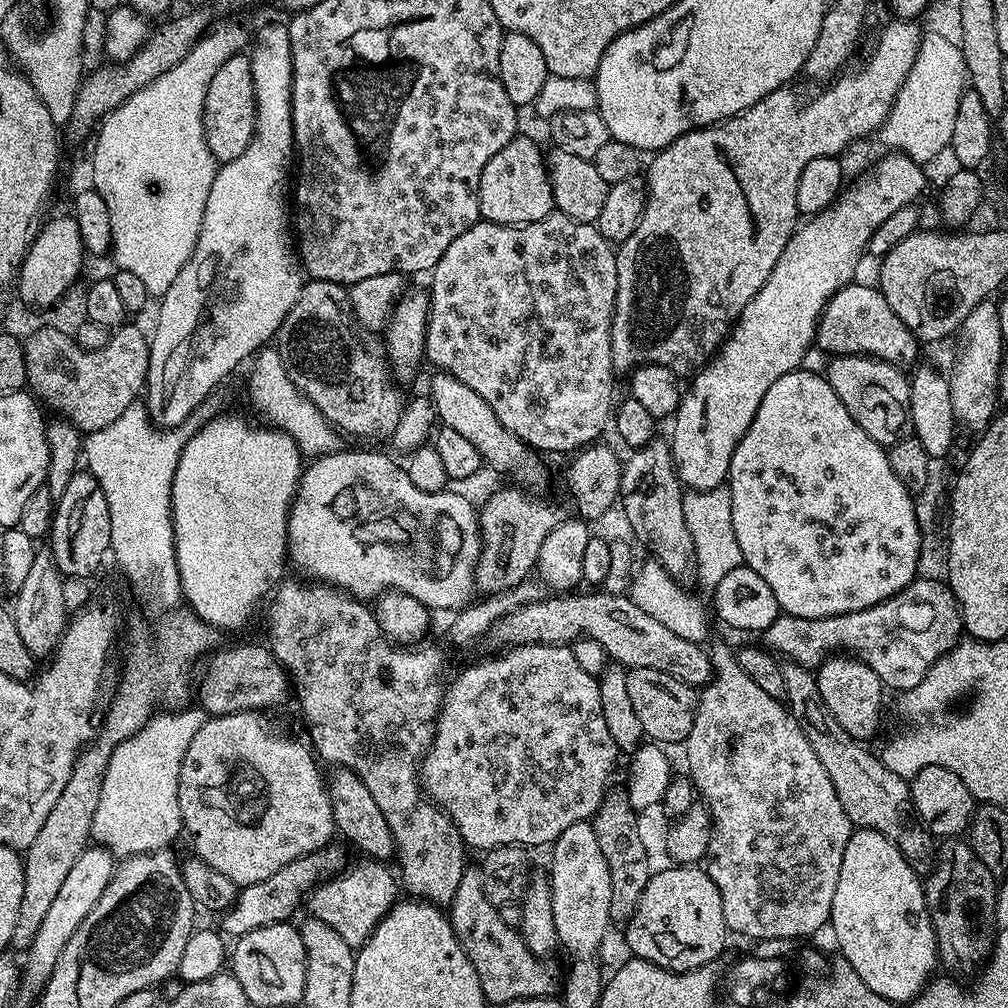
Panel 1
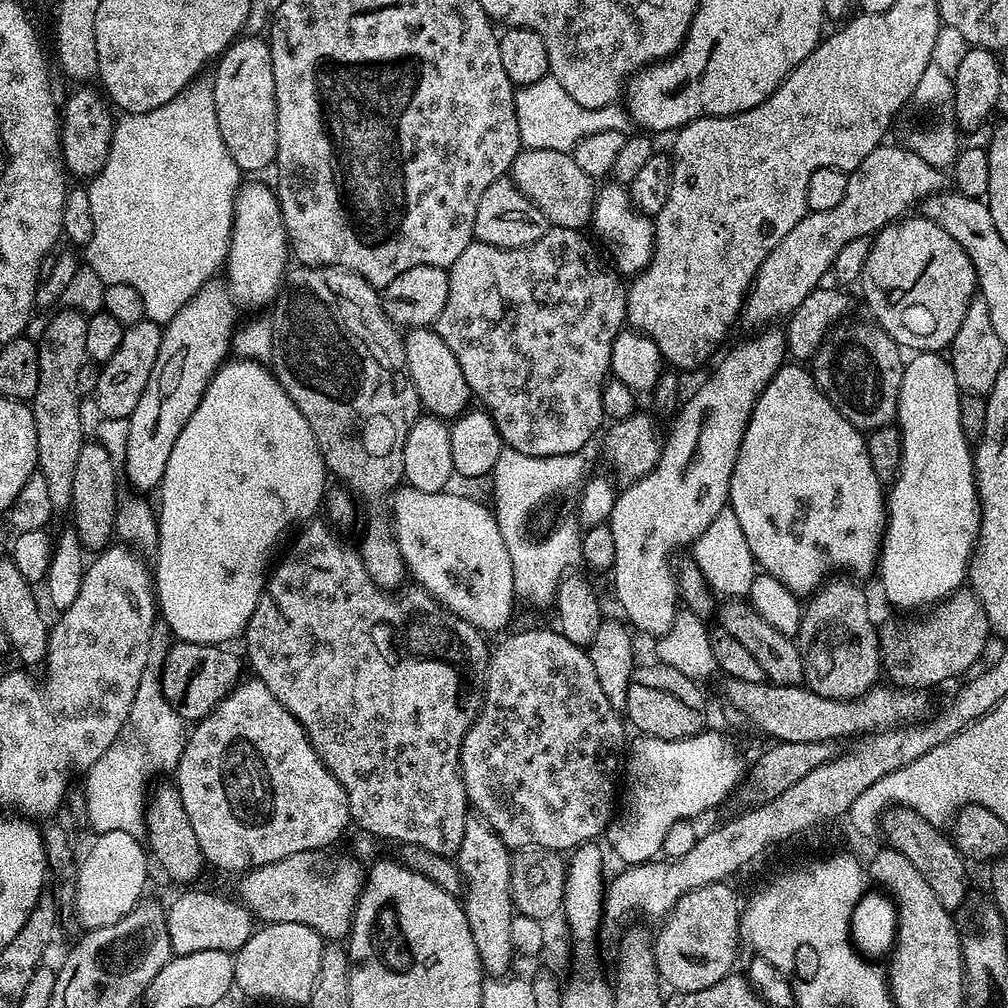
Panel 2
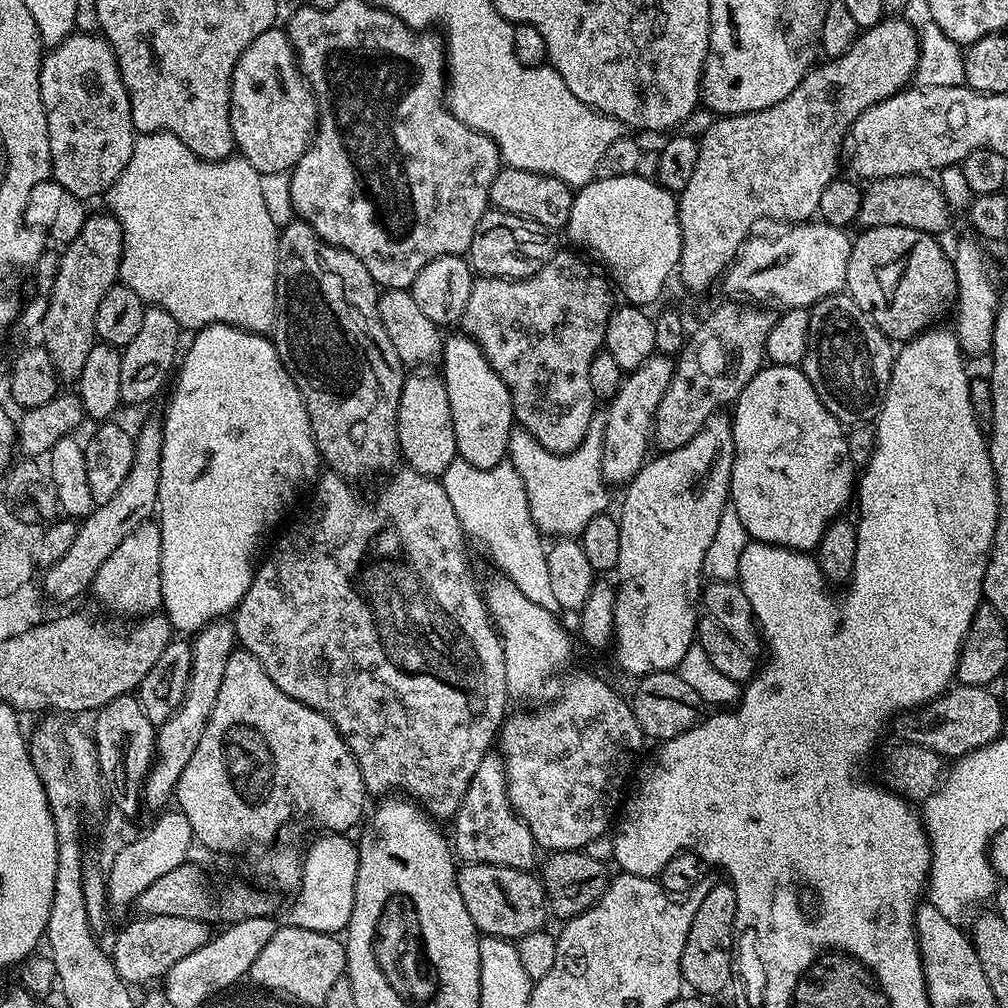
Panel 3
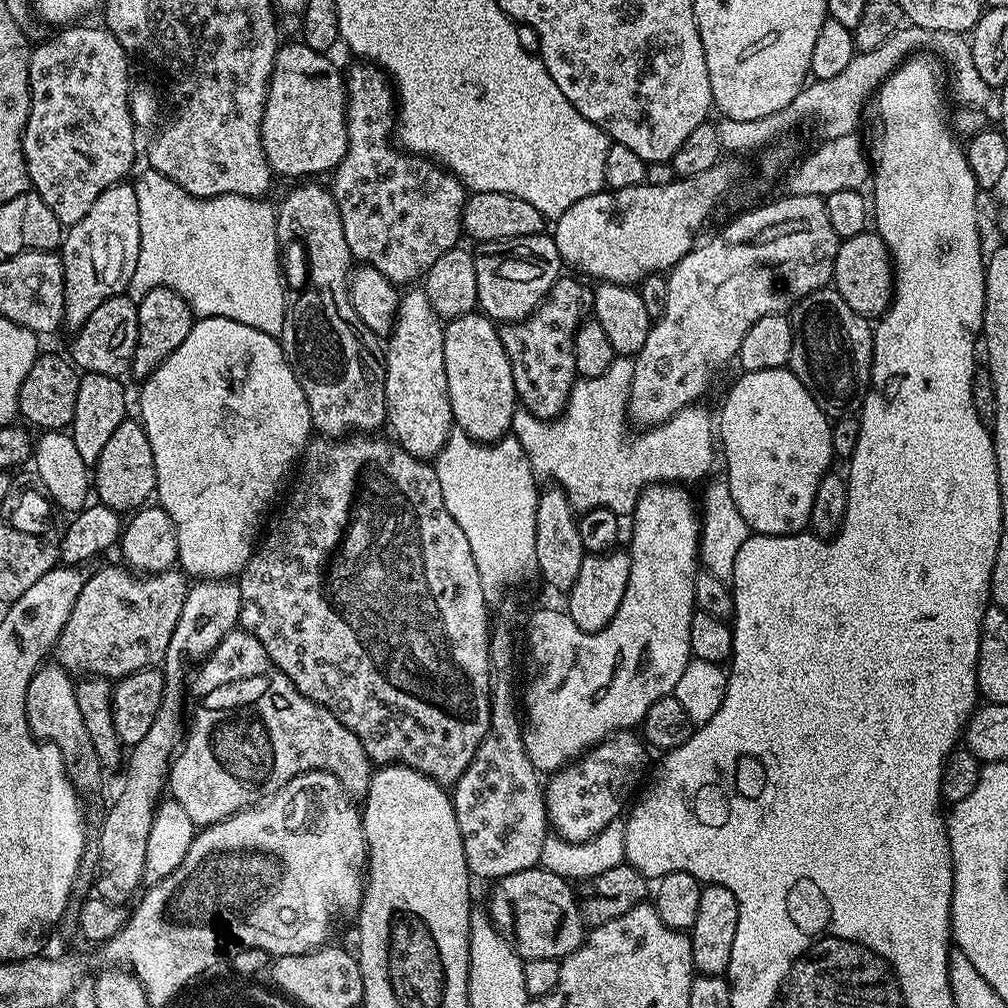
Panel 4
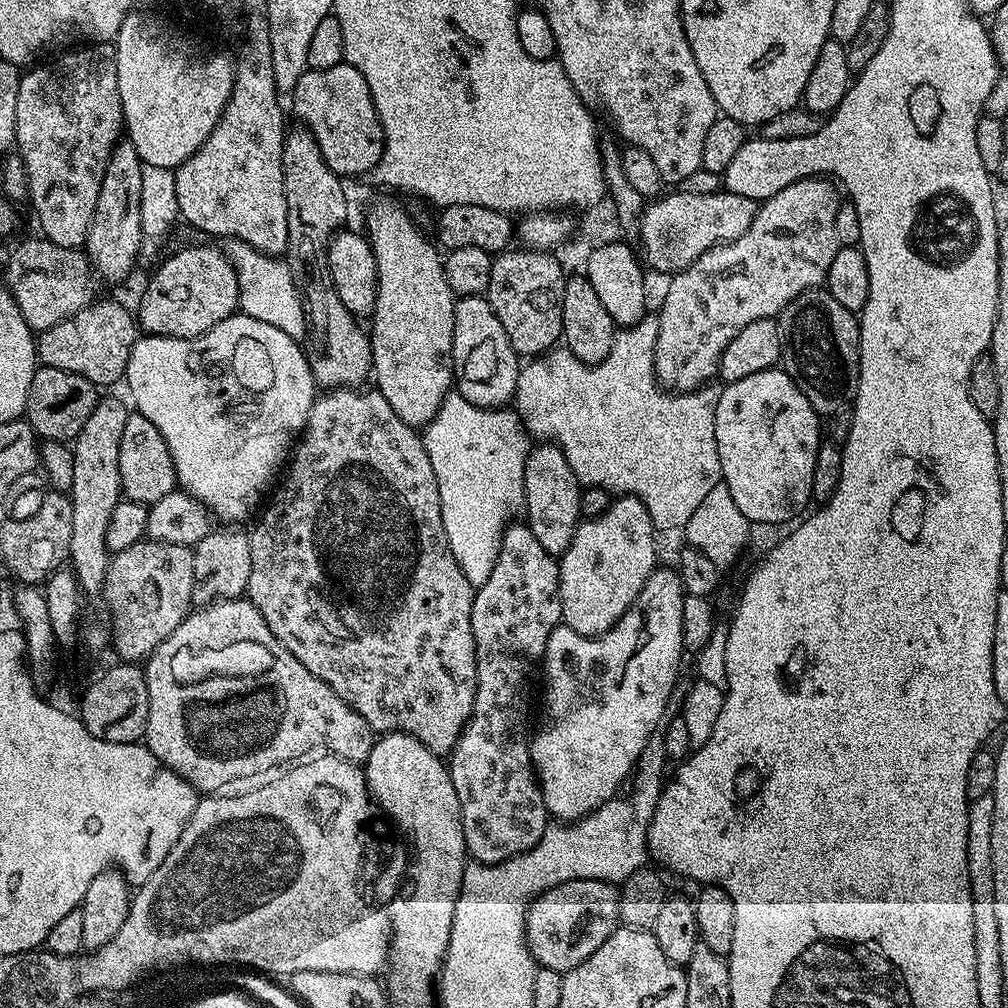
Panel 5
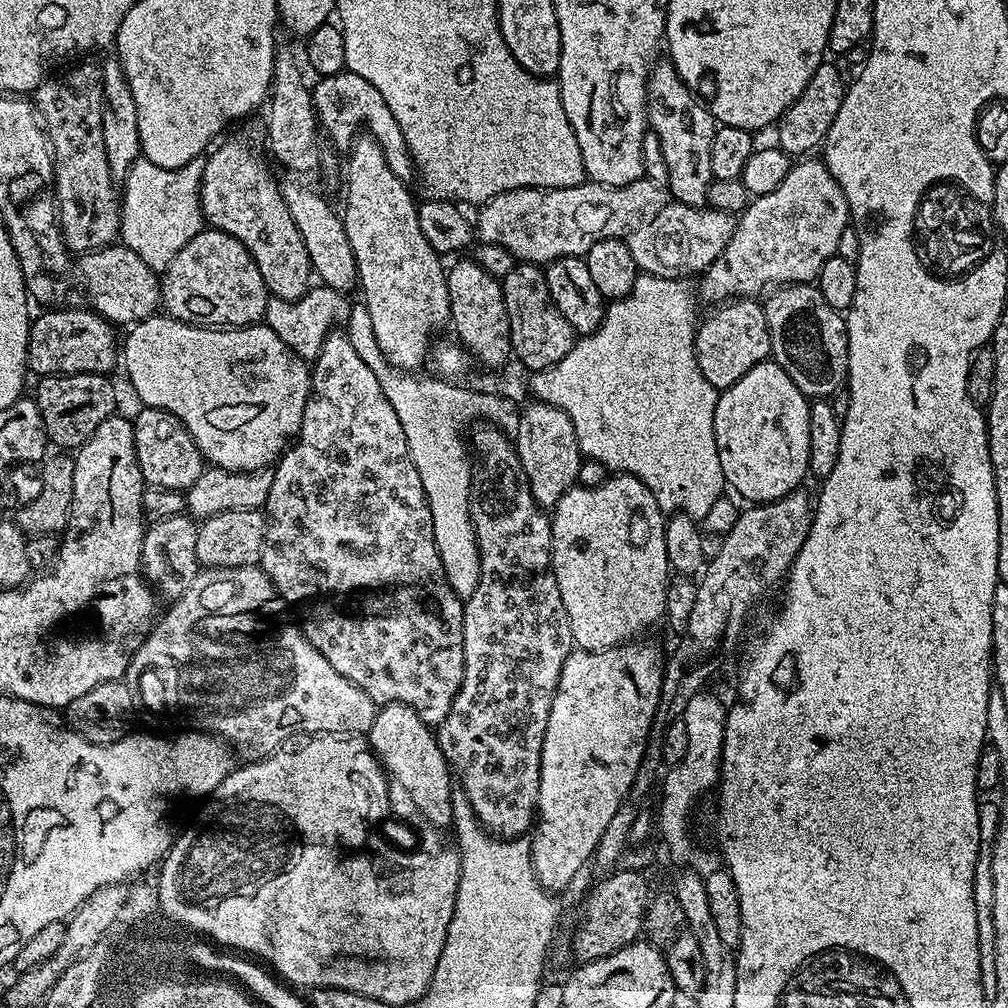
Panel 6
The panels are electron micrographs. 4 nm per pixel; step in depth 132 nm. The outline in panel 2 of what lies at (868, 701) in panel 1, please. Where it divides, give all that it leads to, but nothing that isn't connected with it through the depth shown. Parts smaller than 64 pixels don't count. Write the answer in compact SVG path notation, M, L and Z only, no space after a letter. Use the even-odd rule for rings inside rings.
M832 578L816 589L800 613L800 629L795 639L800 646L804 659L803 683L814 694L822 698L835 700L858 700L871 688L877 687L879 676L882 676L882 653L877 621L872 621L872 612L868 609L868 596L851 579Z

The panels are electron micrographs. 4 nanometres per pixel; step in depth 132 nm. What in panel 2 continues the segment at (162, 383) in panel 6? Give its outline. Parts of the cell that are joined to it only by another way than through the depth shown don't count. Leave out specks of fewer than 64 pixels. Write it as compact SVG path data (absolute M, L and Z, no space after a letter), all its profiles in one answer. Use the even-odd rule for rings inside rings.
M232 358L221 364L220 369L216 371L210 382L210 386L202 394L202 402L198 402L198 410L194 410L194 414L190 414L190 422L186 422L186 426L182 426L182 434L178 434L178 442L174 442L174 450L170 450L170 462L166 462L166 474L164 479L160 481L158 489L158 495L160 495L160 508L158 504L160 543L156 545L154 553L154 559L156 559L154 595L159 615L162 617L163 623L164 620L168 623L169 629L167 628L167 631L169 633L172 631L176 635L177 641L185 640L199 644L224 646L232 642L228 640L234 639L235 636L237 639L250 622L250 618L254 614L254 606L258 606L258 598L264 589L270 565L277 553L281 551L280 543L284 539L287 541L297 529L309 523L319 513L316 512L319 508L321 511L326 500L326 489L329 487L329 485L327 486L328 480L330 481L330 473L324 466L320 447L314 438L314 430L310 430L310 422L306 422L306 418L302 418L302 410L298 410L298 406L294 406L294 402L290 402L286 390L282 390L275 375L263 363L254 360Z

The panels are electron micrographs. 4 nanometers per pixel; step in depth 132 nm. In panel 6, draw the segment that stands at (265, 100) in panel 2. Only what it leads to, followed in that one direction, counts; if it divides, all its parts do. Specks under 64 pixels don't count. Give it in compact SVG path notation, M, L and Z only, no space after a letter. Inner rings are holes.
M347 70L333 76L321 76L315 82L316 88L314 84L311 89L312 107L316 109L317 125L322 129L323 135L324 132L328 135L329 142L336 148L351 149L363 130L378 142L378 146L382 146L382 154L386 154L390 170L394 170L400 180L411 181L414 176L412 155L406 146L406 138L402 138L398 121L394 114L390 114L390 106L386 106L382 94L378 94L378 90L374 90L366 78Z

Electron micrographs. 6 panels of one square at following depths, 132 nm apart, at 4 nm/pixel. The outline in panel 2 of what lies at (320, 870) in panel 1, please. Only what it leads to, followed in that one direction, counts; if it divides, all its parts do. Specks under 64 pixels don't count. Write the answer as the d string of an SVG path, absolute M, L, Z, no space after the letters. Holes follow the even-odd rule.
M196 890L181 891L184 893L172 905L167 905L166 908L164 921L170 934L170 946L173 953L178 956L185 956L186 954L194 954L202 950L218 950L219 952L227 952L229 954L239 952L240 947L252 937L254 931L254 917L250 909L236 898L227 900L224 896L214 896L210 892L192 891Z

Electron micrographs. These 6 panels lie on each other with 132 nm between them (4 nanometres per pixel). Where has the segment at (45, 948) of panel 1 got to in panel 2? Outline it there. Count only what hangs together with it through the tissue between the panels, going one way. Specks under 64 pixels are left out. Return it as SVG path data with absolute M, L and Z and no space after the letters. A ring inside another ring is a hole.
M126 830L101 832L88 848L84 861L79 861L74 872L74 905L76 920L81 929L91 930L116 924L130 910L136 908L136 883L140 880L140 855L146 848L137 837L126 834Z

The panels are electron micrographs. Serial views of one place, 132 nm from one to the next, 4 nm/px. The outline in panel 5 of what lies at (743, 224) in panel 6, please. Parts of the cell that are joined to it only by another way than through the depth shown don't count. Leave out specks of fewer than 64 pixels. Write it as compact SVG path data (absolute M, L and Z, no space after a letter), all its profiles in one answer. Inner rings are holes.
M809 178L794 182L790 186L786 186L786 190L778 190L778 194L774 194L769 200L763 201L759 205L756 217L750 223L750 228L740 238L706 250L692 265L686 266L669 279L672 281L669 282L668 289L664 292L664 305L661 306L660 312L658 311L658 342L654 350L654 370L661 388L674 392L694 392L697 388L703 388L719 373L722 354L726 350L726 346L730 346L730 342L734 338L738 338L738 330L750 326L750 322L779 317L780 312L792 299L806 291L819 289L827 281L830 262L834 262L834 254L842 246L834 234L834 222L841 202L841 193L831 179Z

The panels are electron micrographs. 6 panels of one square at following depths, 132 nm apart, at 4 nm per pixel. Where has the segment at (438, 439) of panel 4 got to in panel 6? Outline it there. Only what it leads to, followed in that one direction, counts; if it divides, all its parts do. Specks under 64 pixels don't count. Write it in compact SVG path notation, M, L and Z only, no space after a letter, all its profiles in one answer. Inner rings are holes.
M364 134L353 143L348 156L348 189L344 192L344 208L342 207L342 215L344 217L344 225L346 226L346 238L350 238L350 246L354 250L354 262L356 263L356 274L358 277L359 291L364 291L364 300L362 306L370 314L370 322L374 322L374 334L380 352L389 360L394 367L401 370L420 370L423 364L430 356L430 349L433 347L434 339L432 335L439 330L443 324L447 325L450 320L450 298L448 297L448 277L446 275L445 265L440 265L442 260L441 253L435 252L430 246L430 242L426 242L426 234L422 234L422 226L418 226L418 214L416 213L417 201L412 201L412 196L408 193L409 185L398 178L398 174L394 174L394 170L390 170L390 165L386 163L386 154L382 154L382 146L378 146L378 142L373 140L371 136Z

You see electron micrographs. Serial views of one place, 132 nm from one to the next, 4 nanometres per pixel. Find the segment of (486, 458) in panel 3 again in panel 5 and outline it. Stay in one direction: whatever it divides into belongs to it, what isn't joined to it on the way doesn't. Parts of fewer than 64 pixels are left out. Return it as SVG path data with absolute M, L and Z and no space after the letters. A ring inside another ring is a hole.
M483 295L461 296L454 310L454 346L452 370L454 388L462 398L483 408L503 408L515 397L518 374L522 367L521 357L510 346L498 314Z

